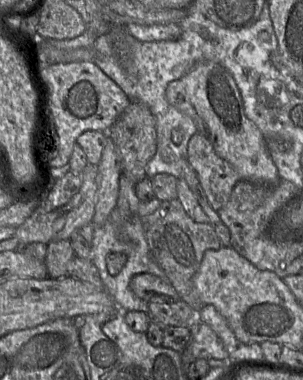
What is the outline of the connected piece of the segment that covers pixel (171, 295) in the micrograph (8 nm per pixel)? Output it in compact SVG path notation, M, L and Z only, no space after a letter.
M142 273L135 275L130 281L132 292L146 302L176 302L179 299L177 291L170 282L159 277Z

